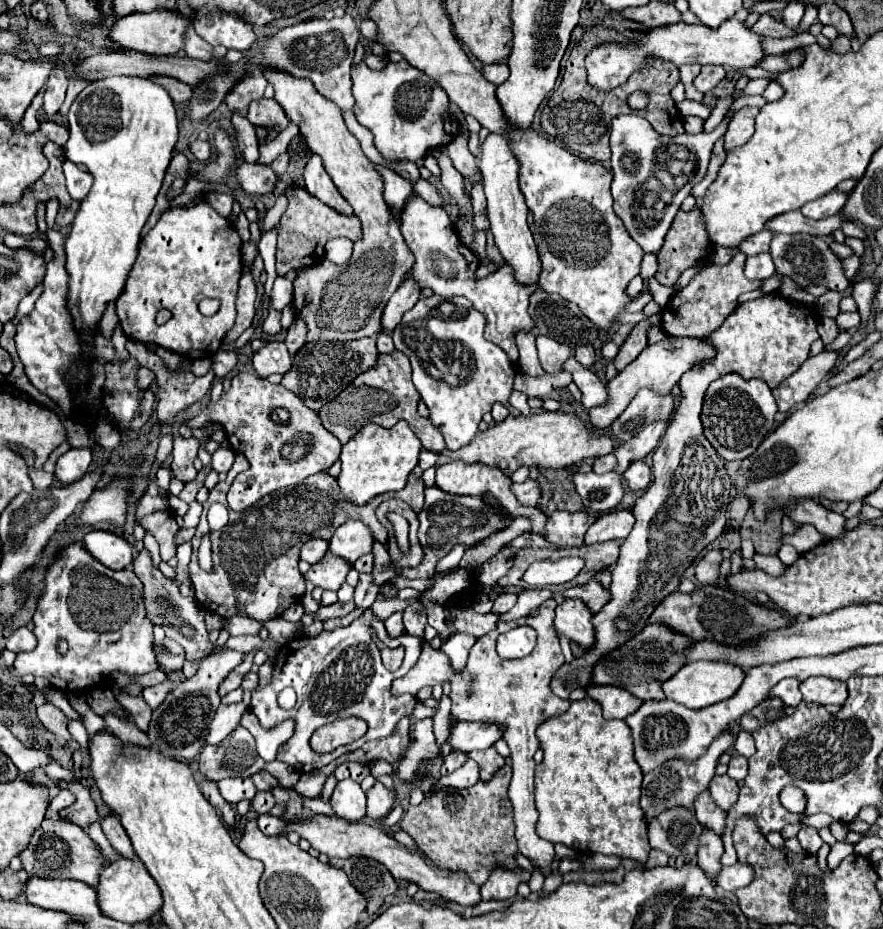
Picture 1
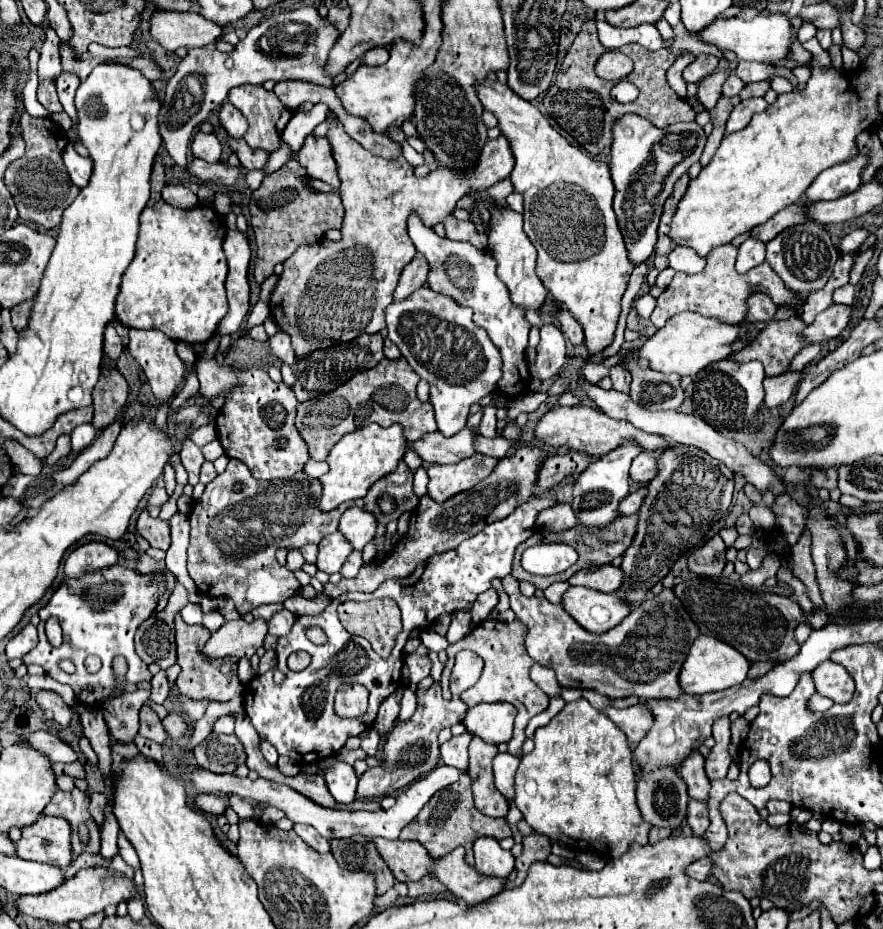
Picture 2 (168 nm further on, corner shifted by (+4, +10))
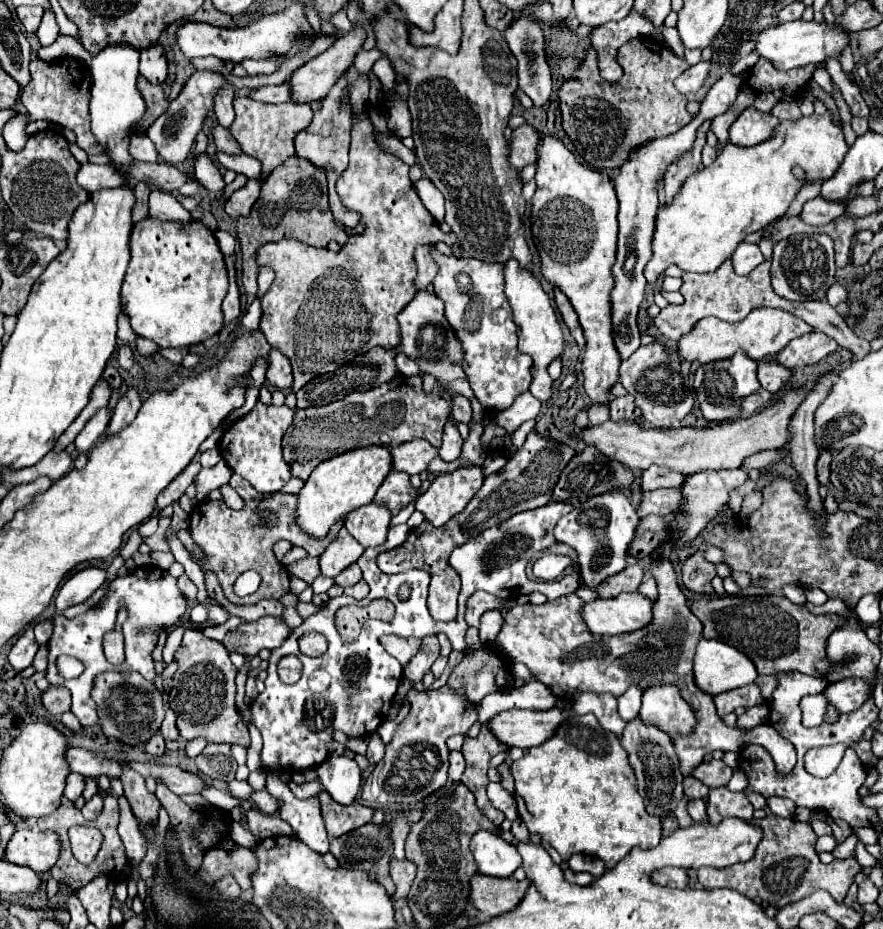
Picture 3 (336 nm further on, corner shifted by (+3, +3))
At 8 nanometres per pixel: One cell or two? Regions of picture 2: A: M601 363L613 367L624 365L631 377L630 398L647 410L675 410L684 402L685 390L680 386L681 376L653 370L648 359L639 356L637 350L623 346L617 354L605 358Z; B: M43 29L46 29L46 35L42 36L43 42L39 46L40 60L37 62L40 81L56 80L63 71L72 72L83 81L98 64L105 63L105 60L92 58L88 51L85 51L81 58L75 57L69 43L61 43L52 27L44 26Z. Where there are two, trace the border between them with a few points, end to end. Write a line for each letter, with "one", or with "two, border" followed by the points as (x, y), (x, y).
A: one
B: two, border (61, 43), (60, 62), (63, 70)

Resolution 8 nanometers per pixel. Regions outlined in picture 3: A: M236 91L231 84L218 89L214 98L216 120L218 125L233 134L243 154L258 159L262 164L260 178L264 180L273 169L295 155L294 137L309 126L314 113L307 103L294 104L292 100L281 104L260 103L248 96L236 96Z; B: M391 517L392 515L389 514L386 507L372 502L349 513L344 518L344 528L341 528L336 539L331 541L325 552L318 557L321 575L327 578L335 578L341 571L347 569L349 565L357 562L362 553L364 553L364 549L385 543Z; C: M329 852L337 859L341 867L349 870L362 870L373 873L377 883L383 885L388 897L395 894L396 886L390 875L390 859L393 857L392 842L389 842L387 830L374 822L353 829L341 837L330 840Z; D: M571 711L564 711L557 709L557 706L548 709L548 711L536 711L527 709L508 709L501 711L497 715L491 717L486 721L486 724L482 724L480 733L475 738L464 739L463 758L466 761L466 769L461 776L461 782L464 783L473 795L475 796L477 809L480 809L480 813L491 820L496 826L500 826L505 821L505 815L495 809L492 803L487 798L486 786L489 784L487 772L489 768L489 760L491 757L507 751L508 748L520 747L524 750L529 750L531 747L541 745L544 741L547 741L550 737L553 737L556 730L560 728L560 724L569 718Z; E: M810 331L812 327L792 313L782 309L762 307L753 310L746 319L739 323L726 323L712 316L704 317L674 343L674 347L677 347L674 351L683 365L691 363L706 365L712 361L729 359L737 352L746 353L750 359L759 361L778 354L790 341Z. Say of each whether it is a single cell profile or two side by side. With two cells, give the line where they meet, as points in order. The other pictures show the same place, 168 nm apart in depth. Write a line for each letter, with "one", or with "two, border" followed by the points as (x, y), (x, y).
A: two, border (236, 96), (232, 101), (235, 116), (228, 129)
B: two, border (344, 527), (354, 538), (364, 548)
C: one
D: two, border (487, 724), (488, 730), (508, 747)
E: one

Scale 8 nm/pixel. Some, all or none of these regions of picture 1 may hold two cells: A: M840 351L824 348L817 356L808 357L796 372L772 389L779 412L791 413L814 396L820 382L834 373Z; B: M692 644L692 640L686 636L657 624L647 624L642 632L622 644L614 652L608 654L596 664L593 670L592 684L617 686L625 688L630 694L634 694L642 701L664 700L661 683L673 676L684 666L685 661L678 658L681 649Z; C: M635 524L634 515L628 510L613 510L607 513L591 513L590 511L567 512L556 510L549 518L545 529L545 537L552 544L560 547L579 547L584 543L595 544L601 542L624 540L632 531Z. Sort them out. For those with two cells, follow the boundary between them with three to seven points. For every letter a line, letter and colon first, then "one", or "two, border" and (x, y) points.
A: one
B: one
C: two, border (598, 514), (595, 521), (585, 532), (585, 542)

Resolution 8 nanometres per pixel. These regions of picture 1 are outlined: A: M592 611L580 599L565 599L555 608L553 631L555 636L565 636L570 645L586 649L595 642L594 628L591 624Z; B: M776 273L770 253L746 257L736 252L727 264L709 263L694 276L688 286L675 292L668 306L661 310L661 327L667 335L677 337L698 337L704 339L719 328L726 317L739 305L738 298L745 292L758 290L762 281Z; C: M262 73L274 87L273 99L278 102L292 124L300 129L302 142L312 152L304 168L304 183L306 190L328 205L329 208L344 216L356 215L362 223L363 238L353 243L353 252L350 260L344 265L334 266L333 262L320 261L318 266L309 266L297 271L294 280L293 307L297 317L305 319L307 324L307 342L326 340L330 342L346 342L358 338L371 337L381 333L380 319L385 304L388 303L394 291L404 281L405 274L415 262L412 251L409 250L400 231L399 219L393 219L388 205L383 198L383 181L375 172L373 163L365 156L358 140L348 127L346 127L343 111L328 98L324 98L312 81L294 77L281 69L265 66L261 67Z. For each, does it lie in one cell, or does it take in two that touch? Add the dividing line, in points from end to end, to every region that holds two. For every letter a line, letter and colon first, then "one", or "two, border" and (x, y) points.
A: one
B: two, border (747, 257), (744, 262), (743, 274), (750, 280), (761, 281)
C: two, border (312, 155), (316, 154), (319, 157), (326, 175), (353, 210), (354, 214)

